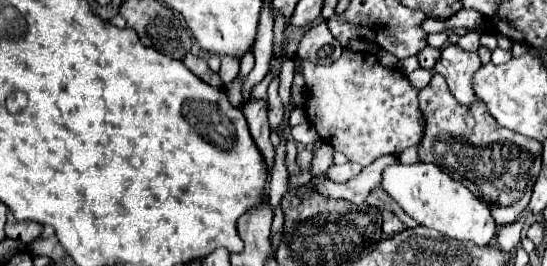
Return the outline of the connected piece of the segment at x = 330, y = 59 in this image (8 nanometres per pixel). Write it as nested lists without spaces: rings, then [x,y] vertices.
[[[319,22],[311,30],[307,30],[297,48],[297,56],[313,64],[333,64],[341,56],[341,52],[341,44],[333,38],[325,22]]]

